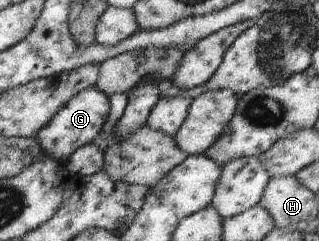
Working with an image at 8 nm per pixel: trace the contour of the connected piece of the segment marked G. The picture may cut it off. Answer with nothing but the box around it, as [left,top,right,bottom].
[33,87,109,160]

